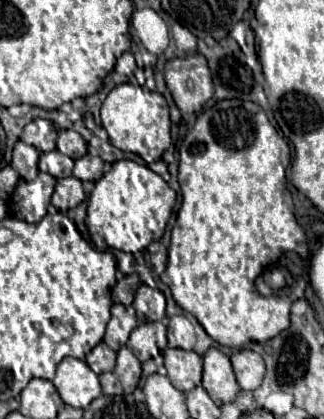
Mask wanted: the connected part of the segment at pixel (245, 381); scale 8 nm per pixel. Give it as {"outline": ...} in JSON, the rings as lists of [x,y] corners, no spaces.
{"outline":[[[241,349],[231,355],[233,371],[241,389],[257,389],[265,375],[263,357],[251,349]]]}

